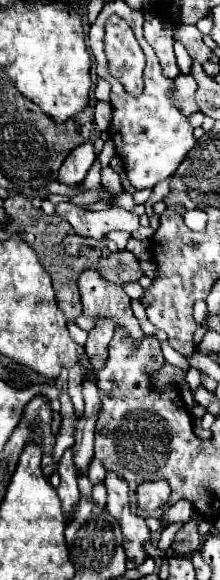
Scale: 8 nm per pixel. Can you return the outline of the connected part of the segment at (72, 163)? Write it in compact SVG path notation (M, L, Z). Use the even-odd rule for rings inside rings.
M90 140L84 142L84 144L80 144L80 148L74 148L74 150L66 156L66 160L64 160L62 168L60 168L58 182L70 184L70 186L80 184L80 182L84 180L88 168L92 166L94 158L96 158L96 154L94 154L94 144L92 144Z

